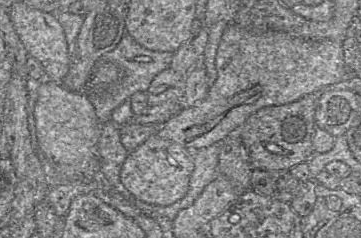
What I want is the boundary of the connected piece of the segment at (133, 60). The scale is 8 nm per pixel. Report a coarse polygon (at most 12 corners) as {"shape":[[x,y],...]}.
{"shape":[[125,32],[99,60],[115,63],[119,82],[87,95],[100,124],[137,92],[147,92],[174,53],[146,49]]}

